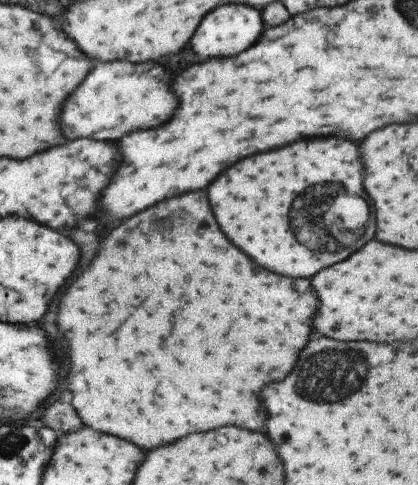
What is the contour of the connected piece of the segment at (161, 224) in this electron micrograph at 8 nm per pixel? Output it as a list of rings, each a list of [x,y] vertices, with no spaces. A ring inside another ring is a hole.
[[[206,190],[188,192],[184,196],[174,198],[174,202],[170,198],[168,202],[160,202],[158,206],[150,206],[148,210],[138,212],[132,218],[128,218],[126,224],[120,224],[116,230],[112,230],[112,234],[100,246],[100,252],[94,258],[94,262],[90,264],[90,268],[84,270],[70,284],[70,290],[66,290],[66,294],[60,302],[58,326],[64,332],[64,336],[68,340],[68,346],[70,346],[68,358],[70,358],[72,370],[70,370],[70,376],[68,376],[68,390],[72,392],[72,406],[76,408],[76,412],[84,420],[84,424],[88,424],[90,428],[94,428],[98,432],[120,436],[124,440],[130,440],[144,450],[154,450],[162,444],[180,440],[182,436],[188,436],[188,434],[194,434],[194,432],[214,430],[214,428],[220,428],[220,426],[226,426],[226,424],[234,424],[234,426],[248,428],[248,430],[264,430],[268,415],[262,406],[262,402],[260,402],[260,390],[266,384],[280,382],[290,374],[290,370],[298,362],[298,356],[300,356],[302,348],[308,344],[308,336],[312,332],[312,316],[316,314],[318,304],[320,304],[320,300],[318,300],[318,294],[312,288],[310,280],[272,274],[272,272],[260,268],[248,256],[244,256],[244,252],[240,252],[236,246],[232,246],[232,242],[218,228],[218,222],[216,222],[214,214],[210,210],[210,204],[208,204],[208,192]],[[134,224],[144,224],[144,234],[138,238],[138,242],[134,240],[134,246],[132,246]],[[192,334],[198,336],[198,340],[194,344],[192,344]],[[180,340],[184,340],[184,352],[182,352]],[[170,370],[172,370],[170,378],[168,378],[168,374],[164,374],[162,382],[156,380],[156,376],[160,376],[160,372],[170,372]]]

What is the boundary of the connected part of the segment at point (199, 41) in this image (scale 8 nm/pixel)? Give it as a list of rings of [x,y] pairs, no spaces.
[[[220,6],[214,12],[210,12],[198,26],[192,38],[192,48],[202,58],[224,58],[224,56],[236,56],[244,52],[244,48],[250,48],[262,34],[264,22],[256,8],[250,6]]]

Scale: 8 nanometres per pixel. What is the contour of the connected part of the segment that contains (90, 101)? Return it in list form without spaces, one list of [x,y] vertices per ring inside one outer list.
[[[96,62],[96,68],[86,76],[80,88],[64,104],[64,136],[68,140],[92,138],[116,142],[130,132],[158,128],[160,124],[168,122],[178,108],[178,98],[172,92],[172,78],[174,76],[156,62]]]

